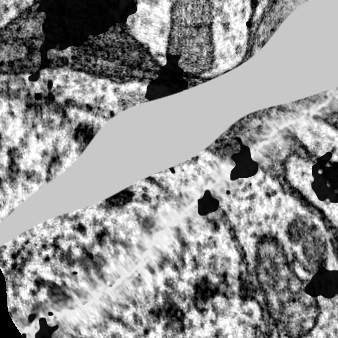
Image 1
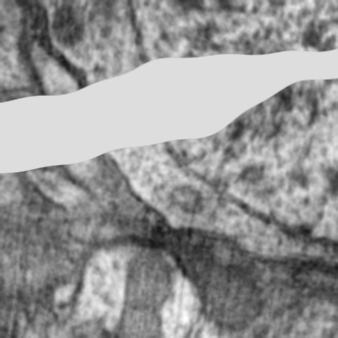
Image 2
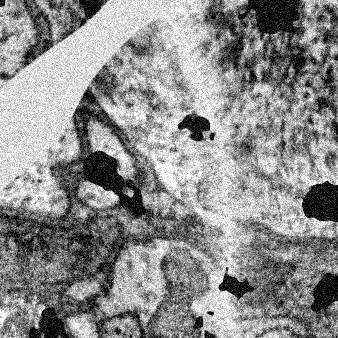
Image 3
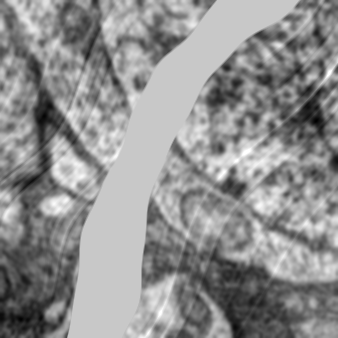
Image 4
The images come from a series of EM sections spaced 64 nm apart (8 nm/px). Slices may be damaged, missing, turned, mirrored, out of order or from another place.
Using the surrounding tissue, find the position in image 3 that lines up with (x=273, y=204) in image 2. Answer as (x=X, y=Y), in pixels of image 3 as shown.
(x=295, y=171)

